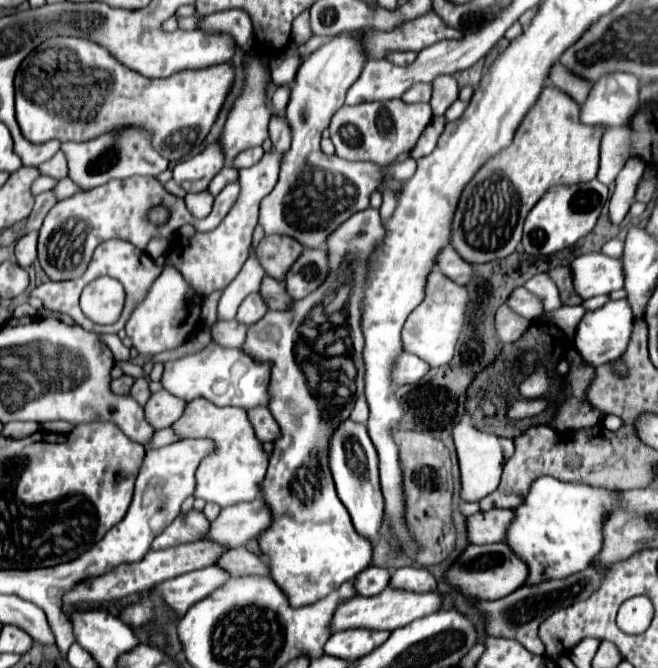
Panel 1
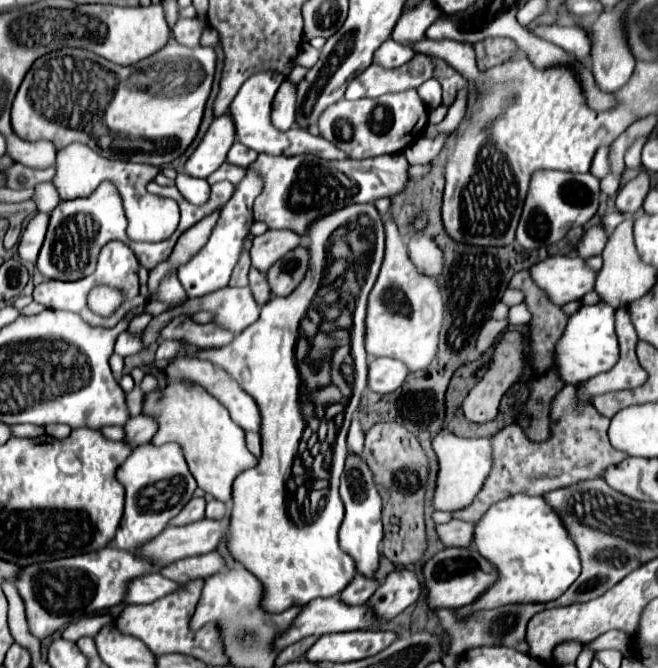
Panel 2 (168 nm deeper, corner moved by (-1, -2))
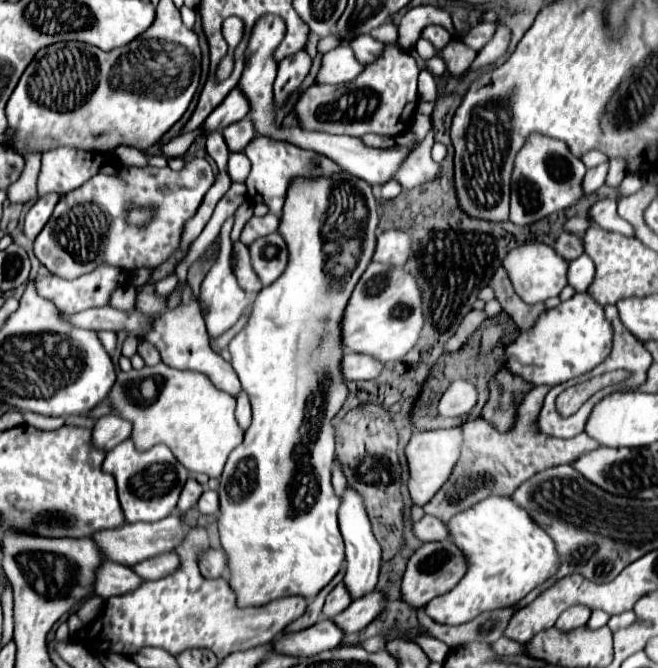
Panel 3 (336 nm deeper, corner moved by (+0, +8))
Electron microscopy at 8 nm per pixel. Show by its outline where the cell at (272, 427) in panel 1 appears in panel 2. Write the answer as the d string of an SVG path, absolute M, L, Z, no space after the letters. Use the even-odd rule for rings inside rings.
M173 358L167 368L165 368L165 374L171 378L171 380L191 380L191 382L199 382L211 396L215 396L231 414L231 418L243 428L243 430L255 430L259 432L259 410L257 410L257 404L255 400L221 368L213 366L209 360L197 360L197 358Z

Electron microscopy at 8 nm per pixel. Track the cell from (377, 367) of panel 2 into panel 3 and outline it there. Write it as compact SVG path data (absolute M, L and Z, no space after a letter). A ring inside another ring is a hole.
M346 352L342 360L342 372L346 380L374 380L382 374L382 362L378 358L370 358L368 354Z

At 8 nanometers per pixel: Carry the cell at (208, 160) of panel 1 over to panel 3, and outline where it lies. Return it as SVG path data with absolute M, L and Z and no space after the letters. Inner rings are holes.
M236 88L224 98L224 102L206 118L206 122L202 124L204 134L212 134L216 130L224 130L224 126L242 120L248 114L250 106L244 98L242 92L238 92Z

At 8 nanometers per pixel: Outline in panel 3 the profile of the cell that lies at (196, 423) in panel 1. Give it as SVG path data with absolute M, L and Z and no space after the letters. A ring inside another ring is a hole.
M160 362L144 370L120 372L108 400L122 418L134 424L132 440L138 450L166 444L186 470L204 472L210 478L222 476L228 454L244 438L234 416L236 400L194 370L174 370Z

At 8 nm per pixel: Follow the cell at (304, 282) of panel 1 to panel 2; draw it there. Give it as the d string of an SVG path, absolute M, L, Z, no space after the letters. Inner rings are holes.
M301 244L293 248L287 256L277 260L269 270L267 270L267 282L271 286L271 296L287 296L291 290L299 286L299 280L303 280L307 272L309 256L307 248Z

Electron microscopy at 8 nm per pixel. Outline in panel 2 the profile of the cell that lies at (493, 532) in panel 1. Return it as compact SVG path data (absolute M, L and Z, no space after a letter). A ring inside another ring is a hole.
M451 520L447 524L435 526L439 540L449 548L449 546L471 546L471 536L473 536L473 524L463 522L463 520Z

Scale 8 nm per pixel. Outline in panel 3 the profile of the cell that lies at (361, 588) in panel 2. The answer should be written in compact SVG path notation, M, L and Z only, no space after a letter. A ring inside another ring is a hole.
M340 582L340 584L328 594L322 614L324 614L326 618L334 618L334 616L340 614L342 610L346 610L346 608L350 606L350 602L352 602L352 596L350 596L350 592L346 590L346 584Z

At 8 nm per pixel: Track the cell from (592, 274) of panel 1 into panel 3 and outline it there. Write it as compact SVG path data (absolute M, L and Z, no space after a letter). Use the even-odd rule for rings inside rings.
M540 242L524 244L512 250L504 258L504 268L508 270L508 276L512 280L516 294L528 304L546 302L548 298L558 296L568 286L568 262L552 246L546 246Z

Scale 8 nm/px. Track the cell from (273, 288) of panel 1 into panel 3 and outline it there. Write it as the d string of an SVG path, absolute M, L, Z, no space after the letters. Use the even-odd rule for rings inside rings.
M242 242L234 244L234 256L232 256L232 268L238 278L238 284L248 294L258 294L262 290L262 282L258 282L258 276L254 274L254 268L250 266L250 252Z

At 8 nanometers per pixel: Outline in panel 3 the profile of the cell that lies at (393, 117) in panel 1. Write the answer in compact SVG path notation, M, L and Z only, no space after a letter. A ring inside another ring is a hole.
M386 46L384 54L366 66L366 70L348 84L314 84L310 86L294 110L298 114L300 126L306 130L318 130L328 134L380 134L380 136L398 136L402 134L414 118L418 102L418 82L420 68L416 60L398 46Z

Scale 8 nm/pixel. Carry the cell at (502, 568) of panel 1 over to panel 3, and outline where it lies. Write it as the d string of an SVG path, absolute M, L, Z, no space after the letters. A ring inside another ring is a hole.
M450 538L442 542L426 542L408 560L408 568L402 578L402 600L414 608L422 608L436 596L450 592L458 584L458 580L462 580L466 570L466 556L462 554L462 550L458 550L458 546L454 546Z

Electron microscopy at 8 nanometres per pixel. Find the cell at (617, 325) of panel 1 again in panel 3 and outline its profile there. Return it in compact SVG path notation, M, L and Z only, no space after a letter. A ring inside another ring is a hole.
M578 292L554 310L546 310L534 328L522 330L516 342L506 348L504 366L534 386L558 386L604 362L612 350L612 336L614 330L604 316L604 308L588 292Z

